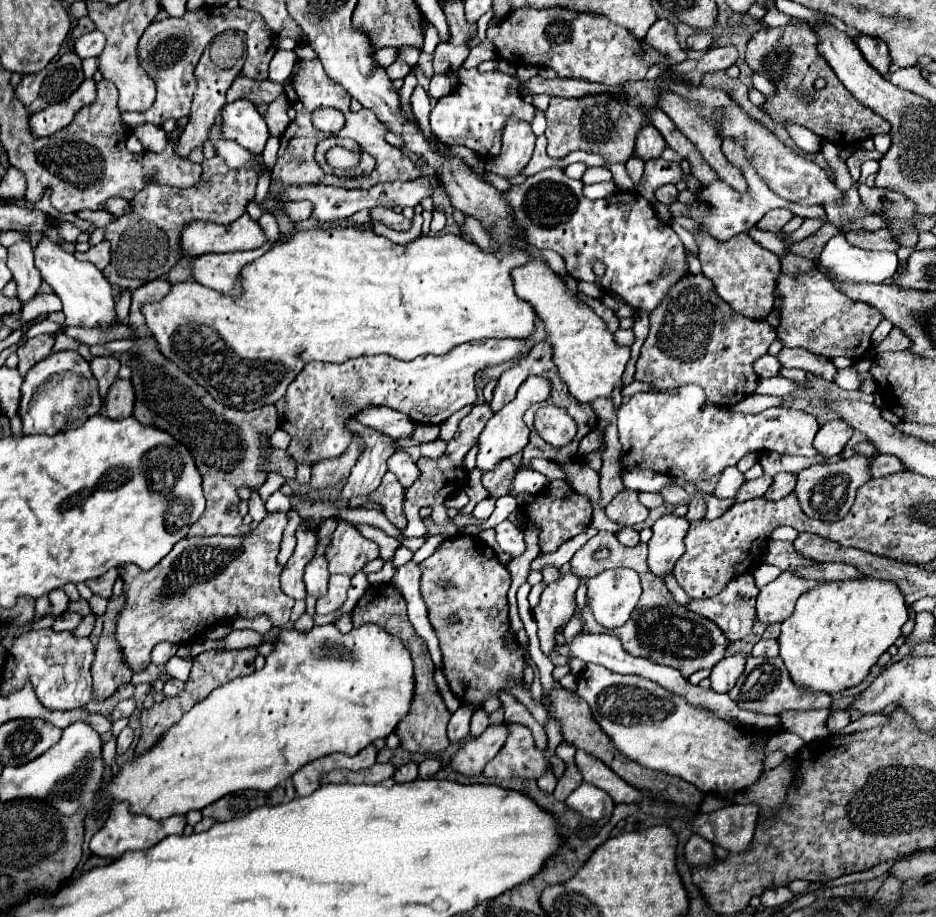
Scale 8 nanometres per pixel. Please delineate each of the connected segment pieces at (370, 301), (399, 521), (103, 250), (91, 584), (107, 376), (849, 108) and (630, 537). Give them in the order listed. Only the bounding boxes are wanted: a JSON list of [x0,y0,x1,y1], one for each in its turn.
[[143,225,535,411],[349,471,407,530],[75,241,109,271],[85,569,117,599],[91,357,119,397],[747,25,891,149],[617,527,639,547]]

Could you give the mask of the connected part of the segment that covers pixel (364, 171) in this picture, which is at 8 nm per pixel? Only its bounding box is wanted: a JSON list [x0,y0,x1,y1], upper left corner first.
[331,153,375,177]

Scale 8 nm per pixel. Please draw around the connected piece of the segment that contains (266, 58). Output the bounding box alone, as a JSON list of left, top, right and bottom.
[125,5,277,129]

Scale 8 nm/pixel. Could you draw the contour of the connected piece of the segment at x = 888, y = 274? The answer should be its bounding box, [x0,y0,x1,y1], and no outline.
[819,231,899,283]

